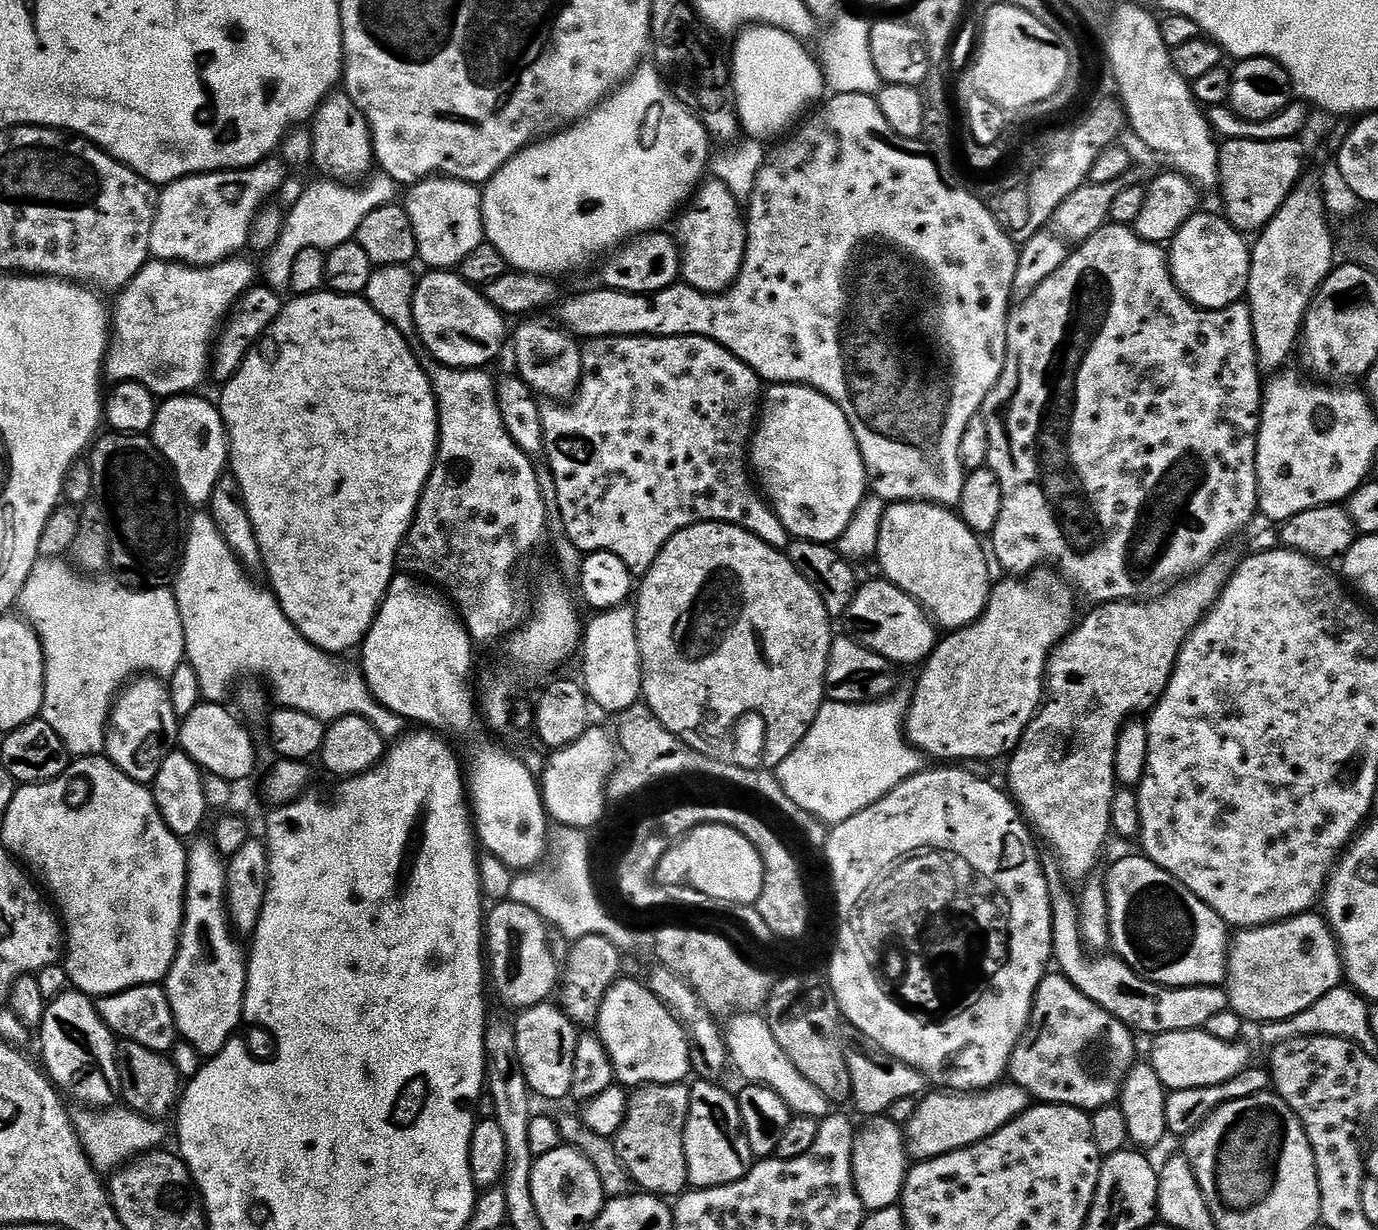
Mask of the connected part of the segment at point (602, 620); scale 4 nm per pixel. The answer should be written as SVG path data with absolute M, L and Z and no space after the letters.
M635 607L612 608L608 612L593 615L593 620L587 621L582 632L582 656L584 652L584 677L582 683L587 691L589 700L597 709L604 712L619 714L641 703L644 690L644 671L640 661L640 643L636 629Z

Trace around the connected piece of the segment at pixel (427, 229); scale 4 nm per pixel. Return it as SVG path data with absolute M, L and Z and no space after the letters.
M429 178L418 184L413 184L407 189L408 201L406 207L410 226L414 226L414 238L418 238L417 257L428 263L427 267L432 270L456 270L464 263L474 250L478 250L480 244L485 243L484 234L484 211L482 202L484 197L481 189L474 184L468 184L465 180L451 178Z

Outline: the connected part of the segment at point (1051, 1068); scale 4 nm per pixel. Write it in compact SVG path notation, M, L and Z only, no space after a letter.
M1063 974L1052 975L1045 975L1036 991L1028 1028L1012 1055L1011 1083L1026 1090L1033 1101L1042 1104L1065 1104L1082 1108L1089 1114L1098 1108L1113 1107L1120 1099L1120 1091L1124 1089L1124 1079L1137 1063L1137 1037L1121 1020L1086 998L1086 994L1078 991Z

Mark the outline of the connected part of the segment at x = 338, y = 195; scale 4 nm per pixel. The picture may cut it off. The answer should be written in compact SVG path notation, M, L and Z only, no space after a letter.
M383 174L373 175L359 186L331 178L320 178L317 184L310 185L297 198L296 205L292 209L290 207L287 209L282 234L278 238L276 247L267 253L267 287L279 289L290 278L294 258L298 258L302 250L311 248L331 250L351 241L355 237L358 226L362 226L362 218L366 218L366 214L387 204L397 203L396 191L398 191L396 181Z

